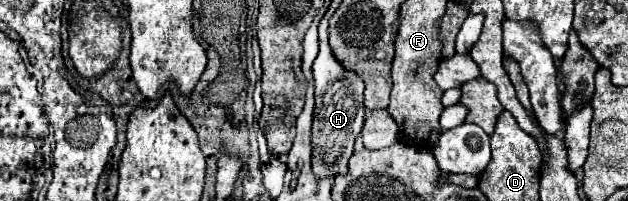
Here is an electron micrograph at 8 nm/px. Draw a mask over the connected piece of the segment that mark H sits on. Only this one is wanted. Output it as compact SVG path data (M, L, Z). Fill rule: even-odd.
M319 25L319 55L313 63L313 79L315 79L315 113L313 113L313 129L311 129L311 145L313 145L311 163L313 163L313 173L317 179L325 179L325 177L333 179L341 173L347 173L347 161L353 155L355 137L359 135L359 131L363 127L363 113L365 113L363 89L365 89L365 85L353 71L343 69L335 61L331 49L329 49L329 41L327 41L327 29L323 29L323 25Z

